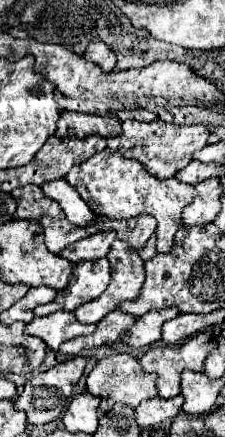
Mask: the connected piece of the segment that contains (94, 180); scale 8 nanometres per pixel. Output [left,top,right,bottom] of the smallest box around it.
[66,149,196,254]

